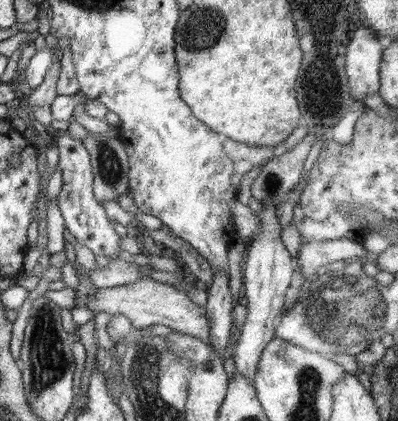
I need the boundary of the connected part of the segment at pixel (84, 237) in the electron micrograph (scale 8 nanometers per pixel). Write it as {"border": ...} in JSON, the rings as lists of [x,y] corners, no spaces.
{"border":[[[68,133],[57,137],[56,142],[60,159],[58,166],[62,170],[62,192],[57,197],[62,223],[78,243],[88,247],[95,255],[106,255],[112,260],[117,260],[118,252],[122,252],[120,248],[122,238],[111,225],[103,205],[95,199],[94,175],[88,150],[80,140],[71,137]]]}

